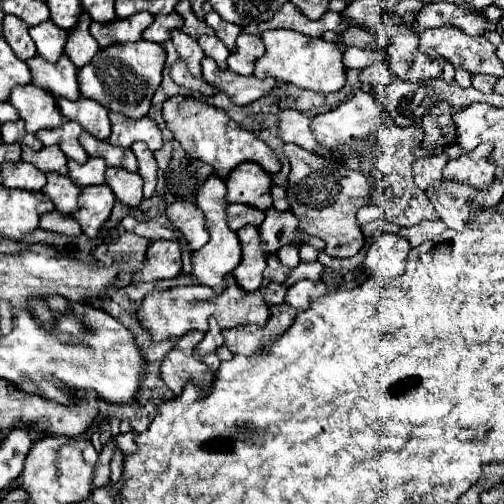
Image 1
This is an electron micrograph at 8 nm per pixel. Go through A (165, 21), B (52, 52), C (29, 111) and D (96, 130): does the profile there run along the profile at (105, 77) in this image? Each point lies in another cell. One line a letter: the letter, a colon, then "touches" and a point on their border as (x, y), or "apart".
A: touches (151, 41)
B: apart
C: apart
D: touches (97, 102)

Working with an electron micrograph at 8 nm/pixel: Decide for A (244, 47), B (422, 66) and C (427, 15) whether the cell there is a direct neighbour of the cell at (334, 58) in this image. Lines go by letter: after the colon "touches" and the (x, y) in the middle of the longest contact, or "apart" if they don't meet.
A: touches (261, 56)
B: apart
C: apart

